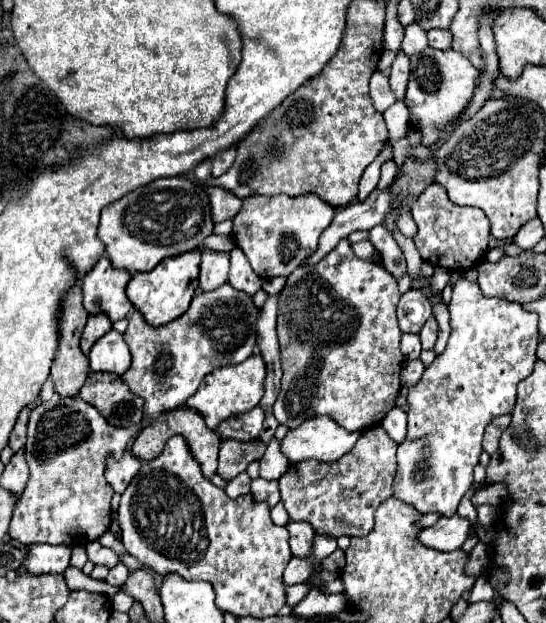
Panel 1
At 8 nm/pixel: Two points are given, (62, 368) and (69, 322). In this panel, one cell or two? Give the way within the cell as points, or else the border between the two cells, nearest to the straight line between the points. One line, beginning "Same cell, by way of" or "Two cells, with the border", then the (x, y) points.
Same cell, by way of (63, 345)

